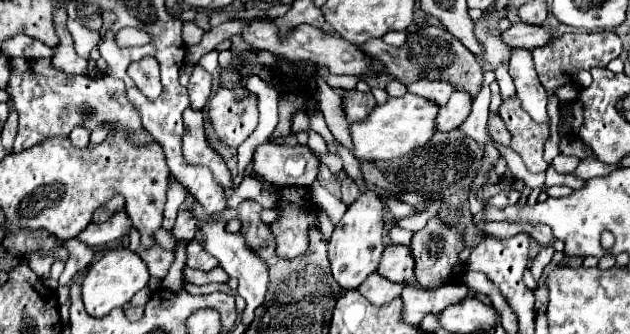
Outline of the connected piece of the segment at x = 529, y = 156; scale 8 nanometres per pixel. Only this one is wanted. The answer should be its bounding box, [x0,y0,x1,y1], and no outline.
[499,97,549,173]

